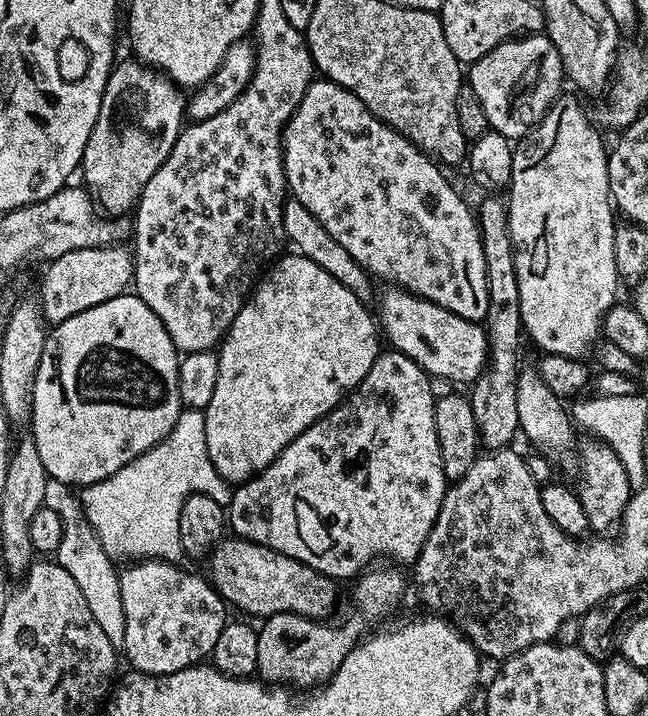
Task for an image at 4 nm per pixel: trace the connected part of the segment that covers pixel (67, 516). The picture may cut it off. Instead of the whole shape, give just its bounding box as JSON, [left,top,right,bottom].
[44,407,233,646]

